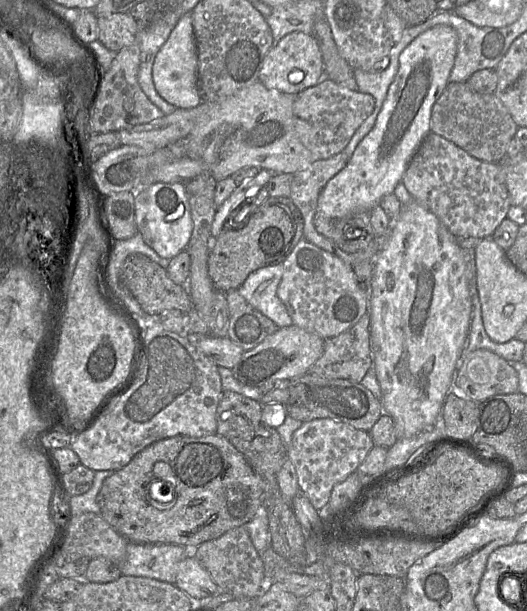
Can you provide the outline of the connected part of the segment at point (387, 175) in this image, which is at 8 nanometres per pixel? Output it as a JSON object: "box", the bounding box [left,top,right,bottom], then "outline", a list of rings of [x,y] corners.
{"box":[314,25,458,241],"outline":[[[437,25],[434,26],[420,35],[418,35],[400,54],[399,57],[399,68],[396,73],[396,76],[391,83],[386,99],[382,105],[382,109],[377,117],[375,125],[373,129],[360,141],[358,146],[356,147],[355,151],[351,155],[347,165],[337,173],[329,182],[325,185],[321,193],[319,194],[317,209],[314,217],[314,225],[316,230],[327,237],[330,240],[337,241],[340,239],[340,224],[341,229],[343,229],[343,223],[345,218],[349,217],[350,215],[360,212],[360,211],[370,211],[374,206],[378,205],[382,197],[387,194],[393,193],[396,185],[402,181],[402,177],[404,172],[406,171],[408,164],[410,163],[412,157],[418,150],[419,146],[423,142],[424,138],[431,132],[430,129],[430,120],[431,120],[431,113],[433,105],[435,104],[436,100],[441,96],[442,92],[444,91],[445,87],[449,83],[449,76],[454,66],[455,57],[457,53],[458,47],[458,34],[456,30],[449,26],[449,25]]]}

